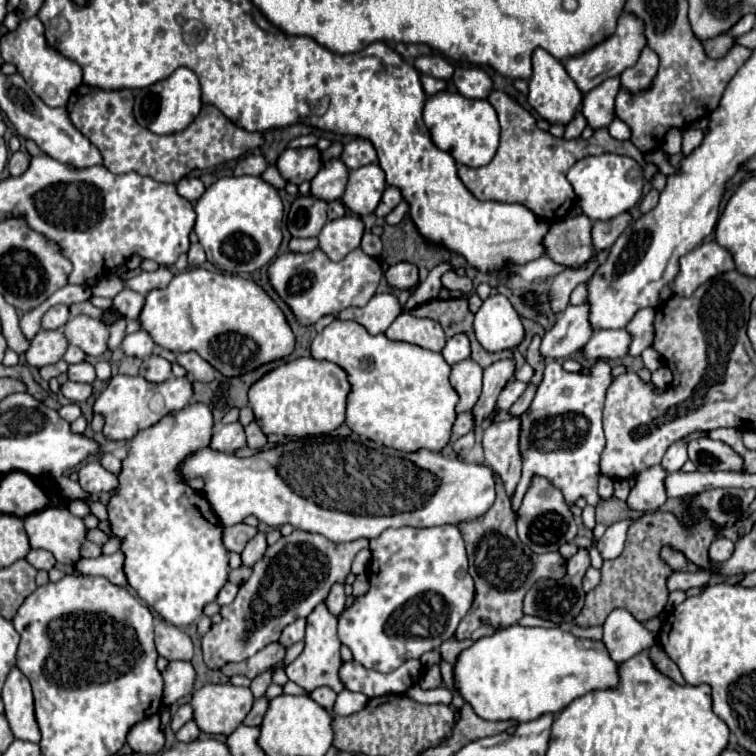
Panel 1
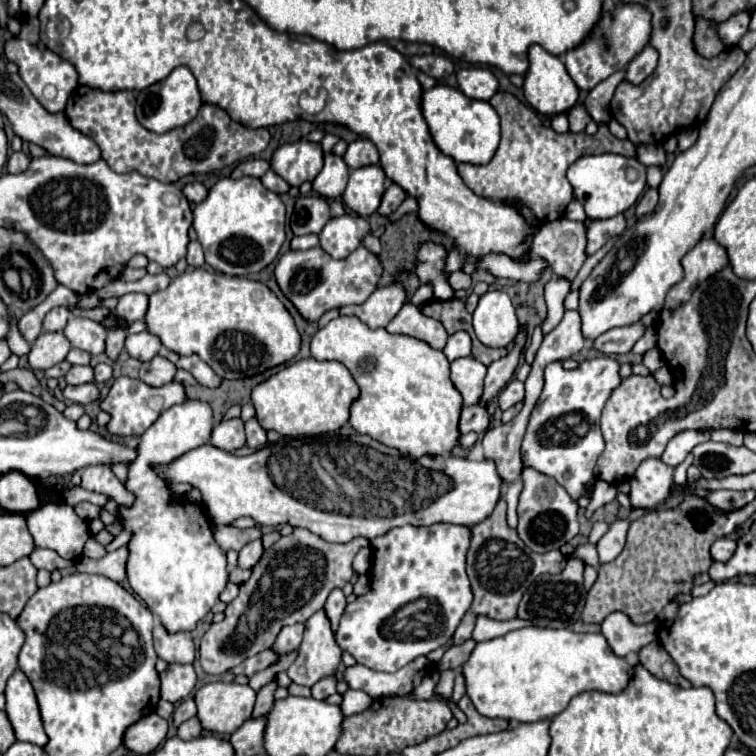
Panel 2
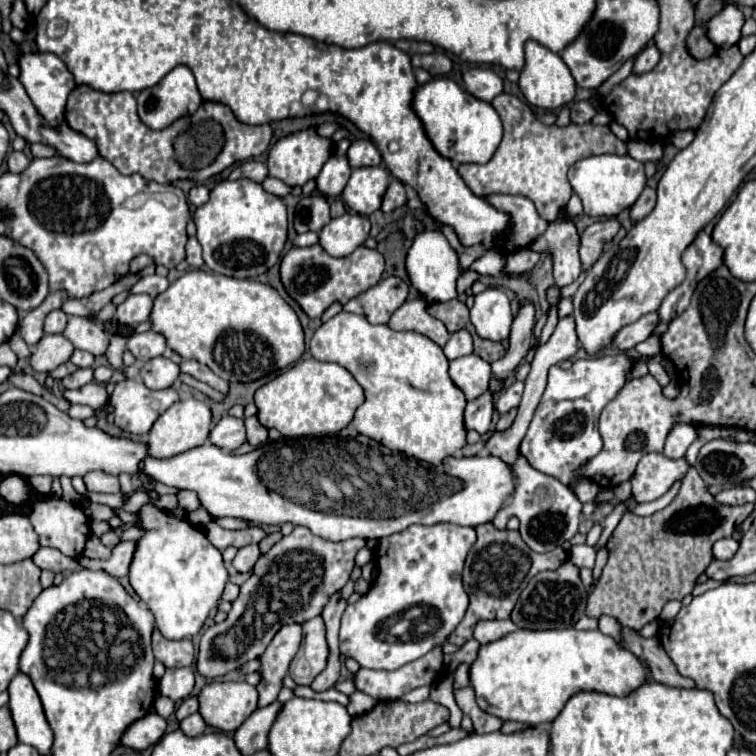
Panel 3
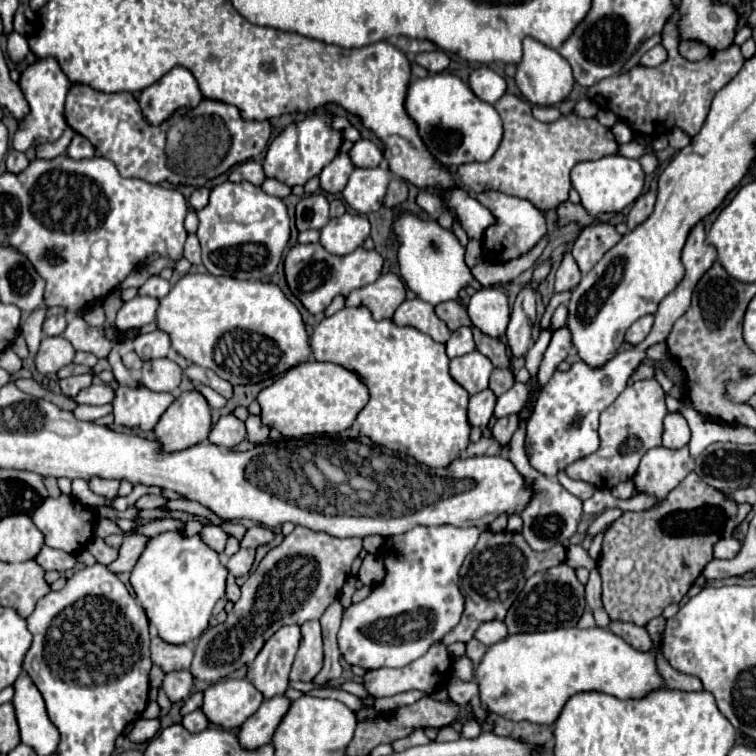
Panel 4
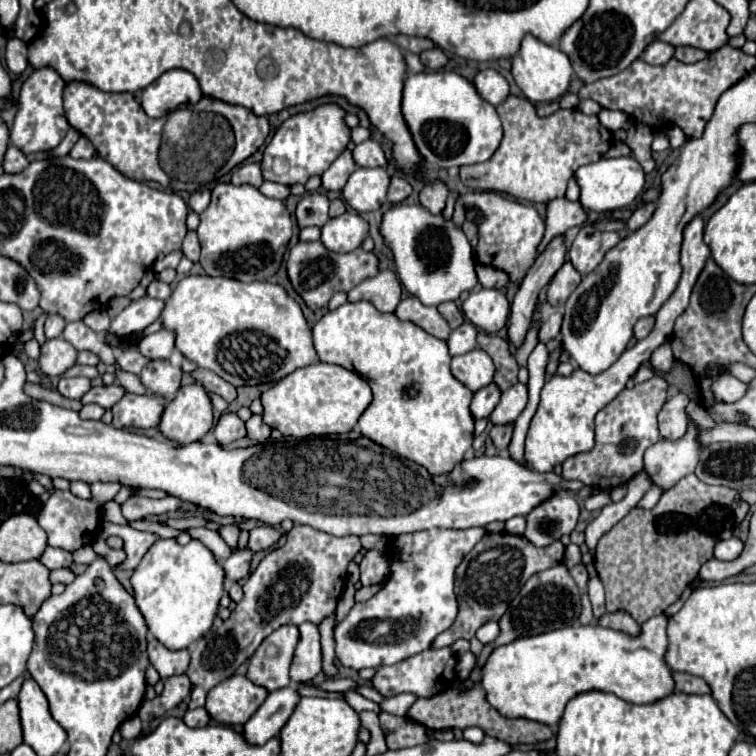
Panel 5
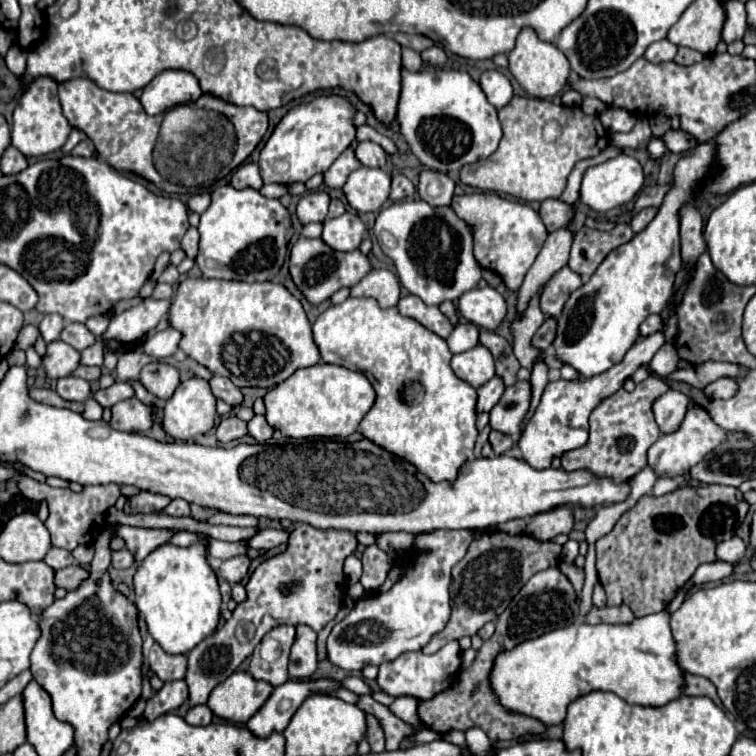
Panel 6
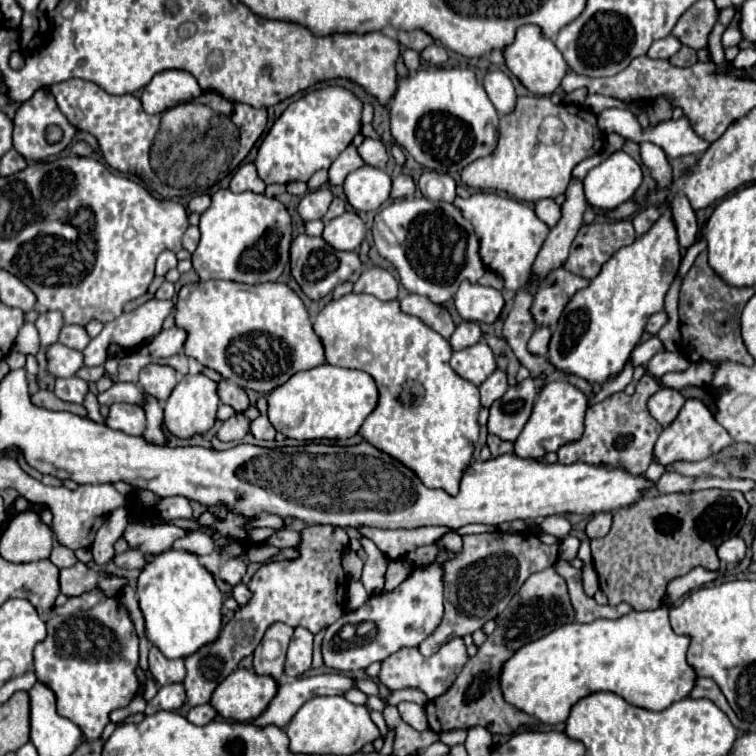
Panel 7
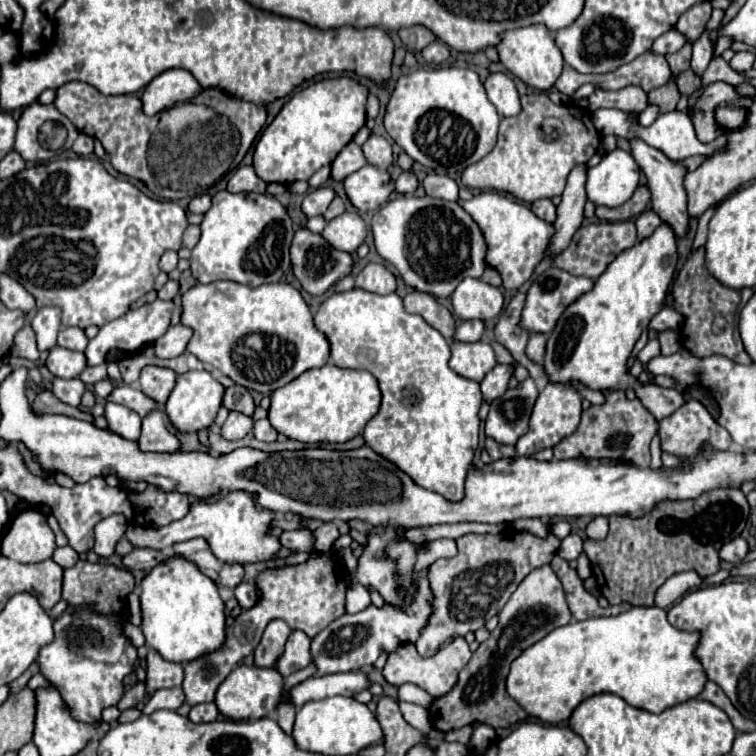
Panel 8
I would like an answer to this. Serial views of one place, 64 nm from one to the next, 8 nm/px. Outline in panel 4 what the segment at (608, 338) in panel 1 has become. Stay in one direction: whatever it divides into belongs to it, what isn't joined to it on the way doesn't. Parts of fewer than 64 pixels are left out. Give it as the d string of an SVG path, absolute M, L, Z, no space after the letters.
M648 314L648 316L642 316L640 320L636 320L624 334L624 342L630 344L630 346L638 346L652 330L652 324L654 324L654 316Z

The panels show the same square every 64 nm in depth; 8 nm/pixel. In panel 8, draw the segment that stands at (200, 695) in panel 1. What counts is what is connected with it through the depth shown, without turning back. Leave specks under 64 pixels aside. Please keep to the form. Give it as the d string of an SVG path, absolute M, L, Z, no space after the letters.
M238 666L230 676L220 684L214 704L220 714L230 720L260 720L274 714L276 704L282 698L282 676L274 668L256 668L256 666Z

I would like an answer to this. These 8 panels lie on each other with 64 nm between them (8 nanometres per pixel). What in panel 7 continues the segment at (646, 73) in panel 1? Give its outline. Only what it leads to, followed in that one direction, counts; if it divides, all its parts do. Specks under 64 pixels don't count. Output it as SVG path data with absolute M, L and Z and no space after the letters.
M666 36L662 40L656 40L650 50L648 50L648 58L654 58L654 60L660 60L660 58L670 58L674 56L678 50L680 50L680 40L676 40L674 36Z

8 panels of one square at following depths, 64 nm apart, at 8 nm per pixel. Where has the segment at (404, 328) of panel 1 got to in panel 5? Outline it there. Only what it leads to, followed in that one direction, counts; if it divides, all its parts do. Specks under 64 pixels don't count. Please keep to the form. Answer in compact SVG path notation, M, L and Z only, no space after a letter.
M404 298L396 312L394 312L400 320L412 322L416 326L420 326L422 330L426 330L428 334L432 334L438 340L446 340L450 336L450 326L448 322L438 314L436 306L426 306L422 304L418 298Z

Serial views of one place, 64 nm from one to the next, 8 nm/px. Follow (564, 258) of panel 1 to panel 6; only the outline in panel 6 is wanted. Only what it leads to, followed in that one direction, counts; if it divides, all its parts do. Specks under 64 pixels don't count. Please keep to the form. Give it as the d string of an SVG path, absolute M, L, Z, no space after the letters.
M564 266L548 280L548 284L542 290L542 296L540 296L542 312L548 312L550 316L558 318L568 296L580 286L582 286L582 278L576 272L572 272L568 266Z

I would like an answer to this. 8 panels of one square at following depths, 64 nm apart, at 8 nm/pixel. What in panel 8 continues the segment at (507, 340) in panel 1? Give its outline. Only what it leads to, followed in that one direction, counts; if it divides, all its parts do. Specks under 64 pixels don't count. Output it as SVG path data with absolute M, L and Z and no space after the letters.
M464 278L452 294L452 306L460 320L492 320L502 310L502 292L476 278Z

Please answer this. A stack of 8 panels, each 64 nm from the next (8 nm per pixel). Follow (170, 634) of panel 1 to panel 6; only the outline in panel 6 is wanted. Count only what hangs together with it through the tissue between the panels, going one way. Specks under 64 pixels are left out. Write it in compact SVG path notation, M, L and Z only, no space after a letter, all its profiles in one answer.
M154 644L154 646L150 648L148 662L150 662L150 668L156 672L156 676L158 676L162 682L184 678L186 666L188 666L188 658L186 658L184 654L172 656L172 654L164 652L160 644Z

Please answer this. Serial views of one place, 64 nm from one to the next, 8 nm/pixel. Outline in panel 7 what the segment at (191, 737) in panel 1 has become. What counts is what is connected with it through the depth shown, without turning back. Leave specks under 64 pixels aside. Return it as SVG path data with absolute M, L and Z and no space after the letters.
M202 704L202 706L190 708L186 718L196 726L204 726L204 724L210 724L214 720L214 716L216 716L216 710L210 704Z

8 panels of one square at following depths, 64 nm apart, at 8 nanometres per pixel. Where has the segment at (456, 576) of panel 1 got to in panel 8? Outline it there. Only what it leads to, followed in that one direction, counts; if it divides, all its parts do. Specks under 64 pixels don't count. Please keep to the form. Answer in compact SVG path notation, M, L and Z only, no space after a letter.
M420 576L414 580L416 592L408 602L412 614L406 614L404 606L384 604L382 608L370 604L366 610L356 614L344 614L312 638L312 660L318 668L318 676L334 672L358 672L362 666L372 666L382 652L394 652L400 644L414 644L434 614L434 594L430 590L430 580Z

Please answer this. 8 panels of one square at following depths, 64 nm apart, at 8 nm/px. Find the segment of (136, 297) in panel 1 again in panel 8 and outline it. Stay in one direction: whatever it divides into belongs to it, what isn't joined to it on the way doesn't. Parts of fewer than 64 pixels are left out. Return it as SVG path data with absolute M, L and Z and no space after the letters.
M154 300L150 304L144 304L136 310L130 310L126 312L124 316L104 324L98 332L96 338L92 338L84 350L86 354L86 360L88 360L88 366L98 366L98 364L104 364L106 362L106 354L110 348L118 348L118 350L126 350L126 352L136 352L140 350L142 346L146 344L152 344L156 338L160 338L168 326L170 326L170 316L172 316L172 308L174 304L172 302L166 302L166 300Z

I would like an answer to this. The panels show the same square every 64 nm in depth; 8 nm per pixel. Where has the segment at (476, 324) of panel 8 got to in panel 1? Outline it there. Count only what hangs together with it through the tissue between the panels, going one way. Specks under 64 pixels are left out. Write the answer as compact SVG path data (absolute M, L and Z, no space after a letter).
M456 334L454 338L450 338L442 350L444 360L452 366L456 362L462 362L466 358L470 358L470 342L464 334Z

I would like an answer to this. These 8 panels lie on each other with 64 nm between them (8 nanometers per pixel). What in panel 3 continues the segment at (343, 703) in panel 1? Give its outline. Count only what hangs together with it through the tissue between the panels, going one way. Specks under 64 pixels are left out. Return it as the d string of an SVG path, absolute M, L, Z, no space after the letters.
M360 690L352 692L352 694L348 696L348 700L350 700L350 702L346 704L346 710L348 710L350 716L360 716L360 714L368 712L368 710L376 704L376 700L374 700L372 696L368 696L368 694L360 692Z

